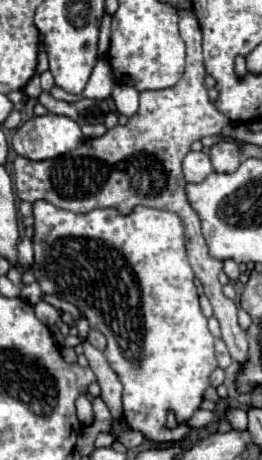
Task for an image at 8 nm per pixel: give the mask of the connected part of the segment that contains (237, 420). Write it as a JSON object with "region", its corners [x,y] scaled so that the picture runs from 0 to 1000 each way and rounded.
{"region":[[[863,887],[863,909],[870,917],[893,926],[893,930],[939,930],[939,896],[916,891],[916,887]]]}

